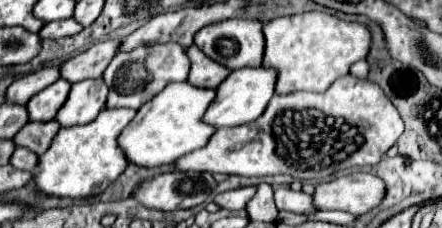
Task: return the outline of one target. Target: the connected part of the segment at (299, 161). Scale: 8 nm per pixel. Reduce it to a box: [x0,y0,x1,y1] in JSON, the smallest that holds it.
[175,75,403,179]

